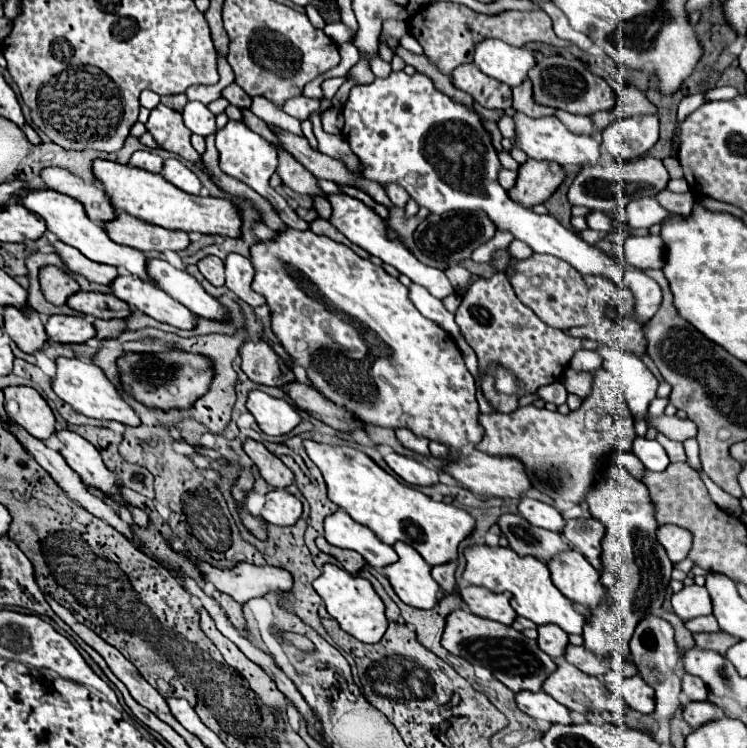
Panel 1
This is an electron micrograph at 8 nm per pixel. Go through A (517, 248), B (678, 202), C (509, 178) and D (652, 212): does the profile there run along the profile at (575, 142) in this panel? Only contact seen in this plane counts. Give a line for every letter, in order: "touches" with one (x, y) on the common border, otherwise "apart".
A: apart
B: apart
C: apart
D: apart

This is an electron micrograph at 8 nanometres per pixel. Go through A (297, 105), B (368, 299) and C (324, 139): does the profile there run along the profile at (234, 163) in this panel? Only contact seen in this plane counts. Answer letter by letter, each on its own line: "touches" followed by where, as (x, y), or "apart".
A: apart
B: touches (298, 229)
C: apart

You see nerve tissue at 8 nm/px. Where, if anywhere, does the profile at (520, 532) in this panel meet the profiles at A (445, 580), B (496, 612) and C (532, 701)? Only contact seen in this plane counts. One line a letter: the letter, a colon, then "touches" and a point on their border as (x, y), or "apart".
A: apart
B: apart
C: apart

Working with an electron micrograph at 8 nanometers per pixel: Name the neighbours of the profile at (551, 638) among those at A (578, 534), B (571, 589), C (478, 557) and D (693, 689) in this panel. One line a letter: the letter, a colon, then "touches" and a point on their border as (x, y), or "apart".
A: apart
B: apart
C: touches (556, 626)
D: apart

